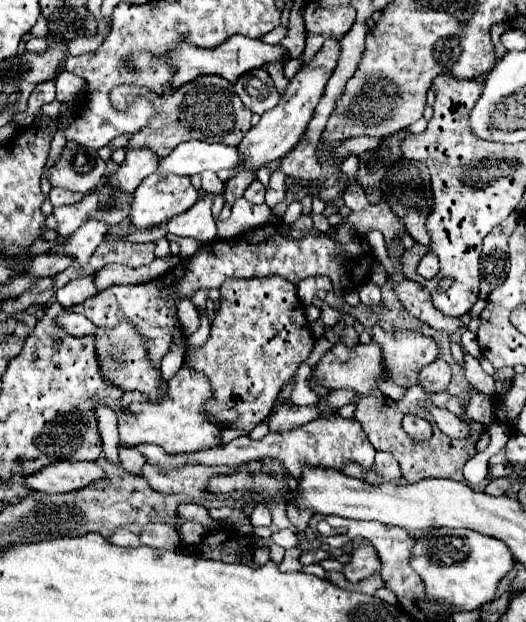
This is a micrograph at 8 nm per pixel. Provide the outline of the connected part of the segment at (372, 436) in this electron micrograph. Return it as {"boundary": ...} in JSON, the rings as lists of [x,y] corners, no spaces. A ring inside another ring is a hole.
{"boundary":[[[416,386],[416,388],[406,390],[406,394],[410,392],[410,396],[404,396],[402,400],[392,400],[388,396],[362,396],[358,400],[358,408],[354,412],[354,418],[362,424],[364,432],[368,434],[368,440],[372,442],[372,446],[376,450],[388,450],[396,456],[406,482],[412,484],[412,482],[418,482],[422,478],[454,478],[454,474],[462,470],[466,460],[470,460],[476,454],[474,446],[478,442],[482,426],[478,422],[470,422],[470,436],[464,438],[464,440],[450,438],[450,436],[442,434],[440,428],[436,426],[434,418],[430,418],[428,410],[426,410],[426,400],[430,400],[438,408],[448,408],[456,416],[464,416],[464,404],[456,396],[450,396],[448,392],[426,394],[426,390],[422,390],[420,386]],[[418,402],[422,402],[422,408],[418,408]],[[416,410],[418,410],[418,414],[422,414],[422,418],[430,420],[430,424],[434,428],[432,438],[426,440],[426,442],[416,442],[402,430],[402,418],[406,414],[416,414]]]}

